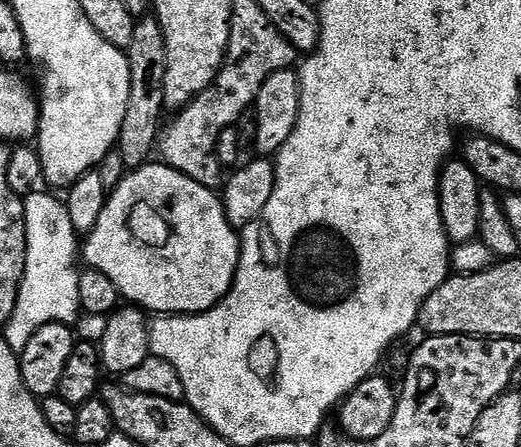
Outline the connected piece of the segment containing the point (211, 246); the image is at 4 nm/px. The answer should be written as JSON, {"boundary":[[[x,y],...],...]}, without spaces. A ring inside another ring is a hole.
{"boundary":[[[148,161],[141,167],[128,170],[122,181],[115,187],[115,190],[108,194],[105,209],[101,209],[101,218],[97,220],[97,225],[93,225],[93,229],[87,234],[85,242],[82,244],[81,259],[82,262],[84,259],[84,264],[87,267],[105,273],[105,277],[109,277],[109,281],[113,281],[113,285],[117,285],[120,296],[128,304],[134,305],[144,312],[158,313],[159,315],[196,315],[202,311],[208,311],[210,307],[216,307],[230,293],[237,273],[237,265],[239,264],[240,246],[240,232],[233,225],[229,225],[229,221],[225,217],[223,200],[212,188],[197,185],[197,181],[185,177],[185,173],[168,167],[162,161]]]}

